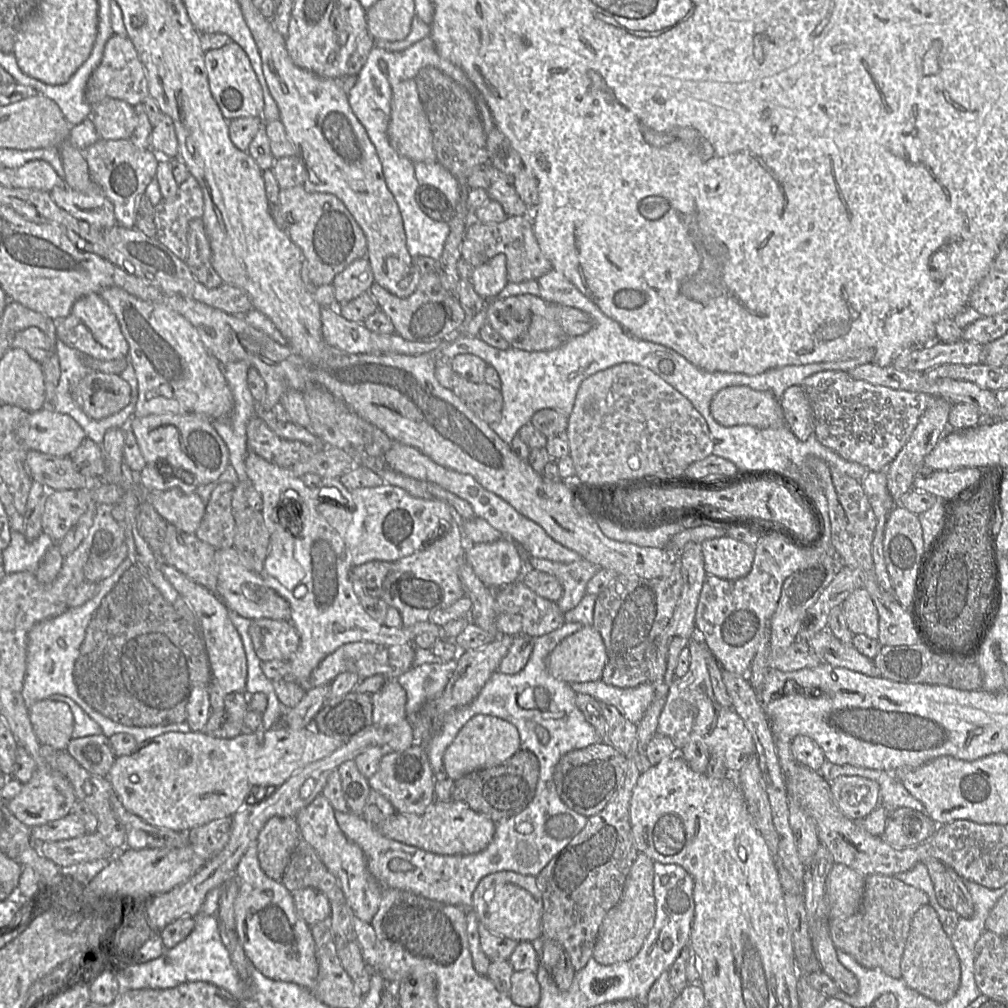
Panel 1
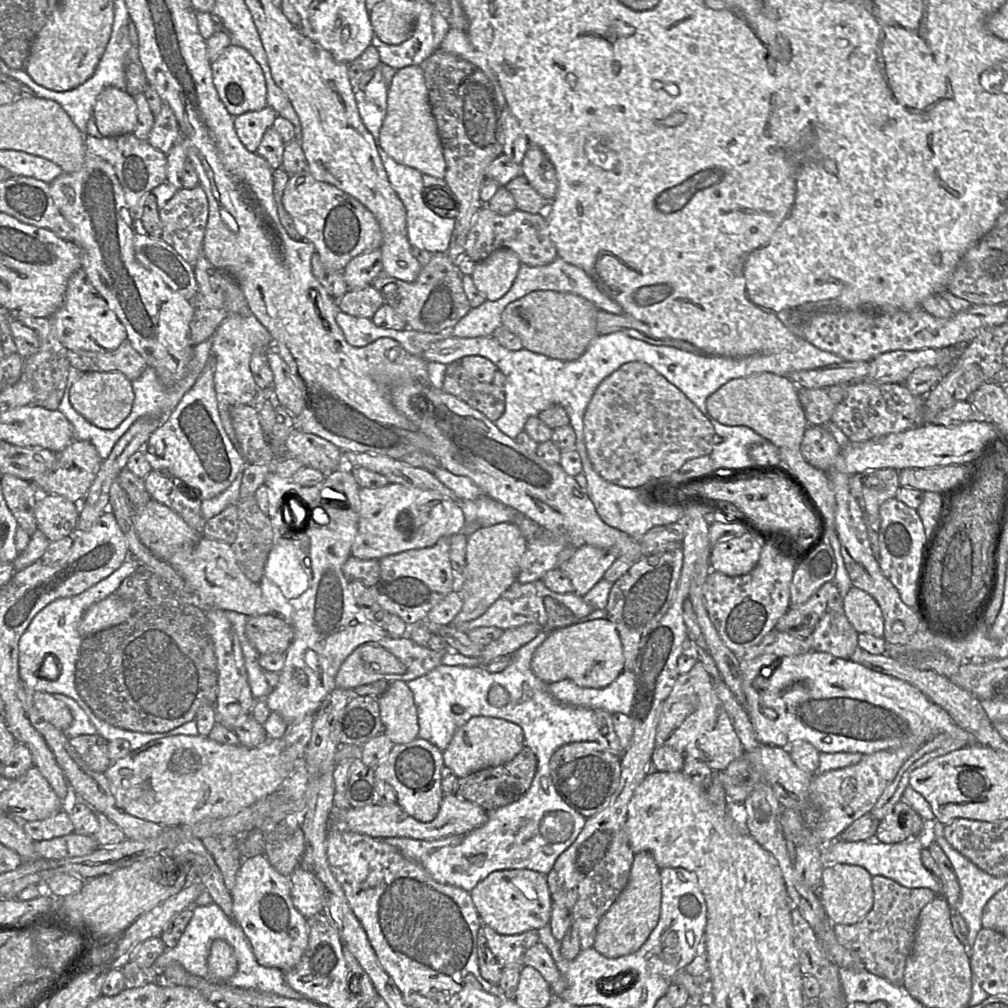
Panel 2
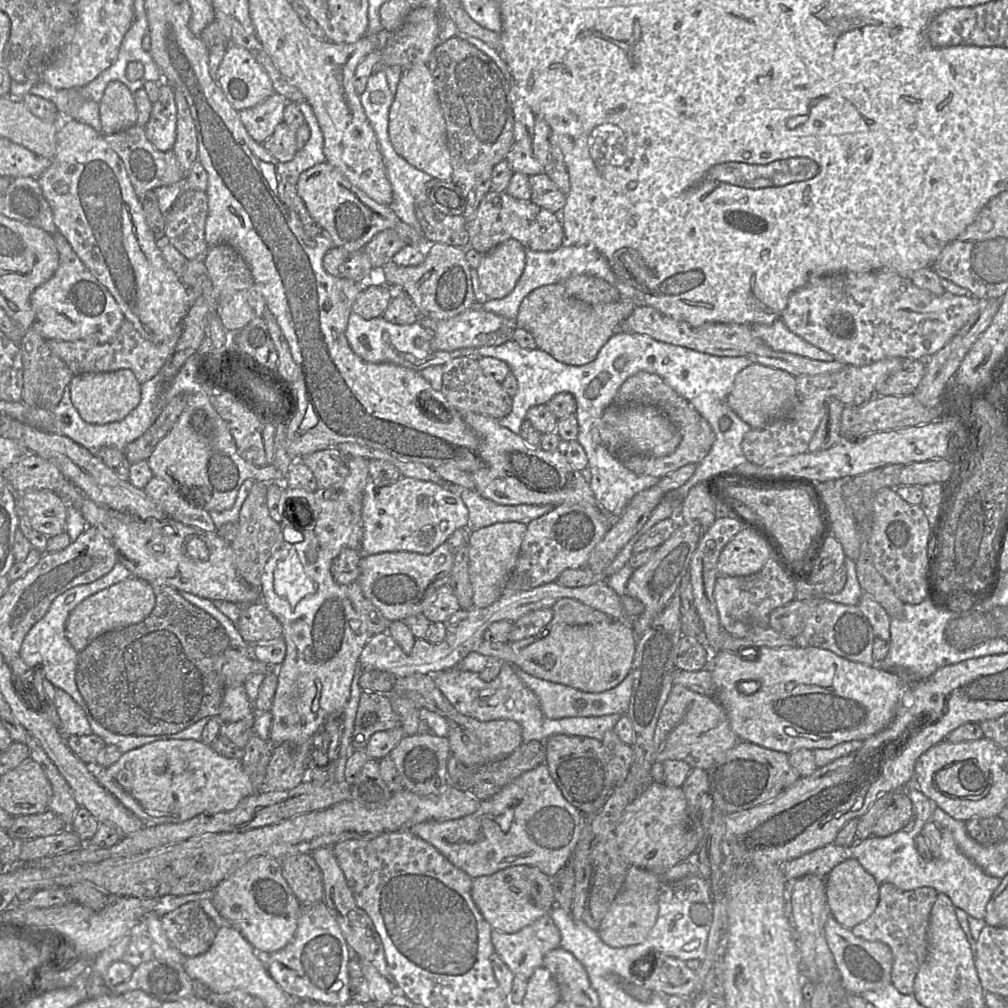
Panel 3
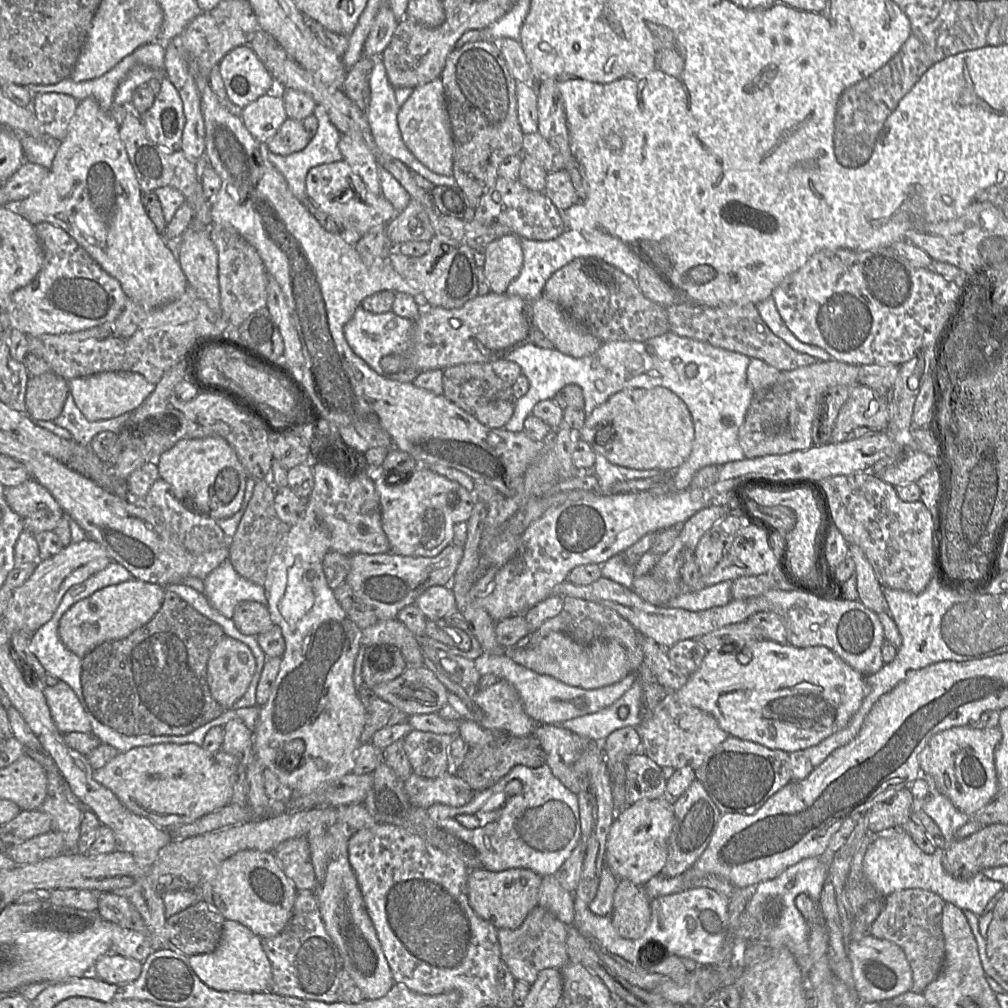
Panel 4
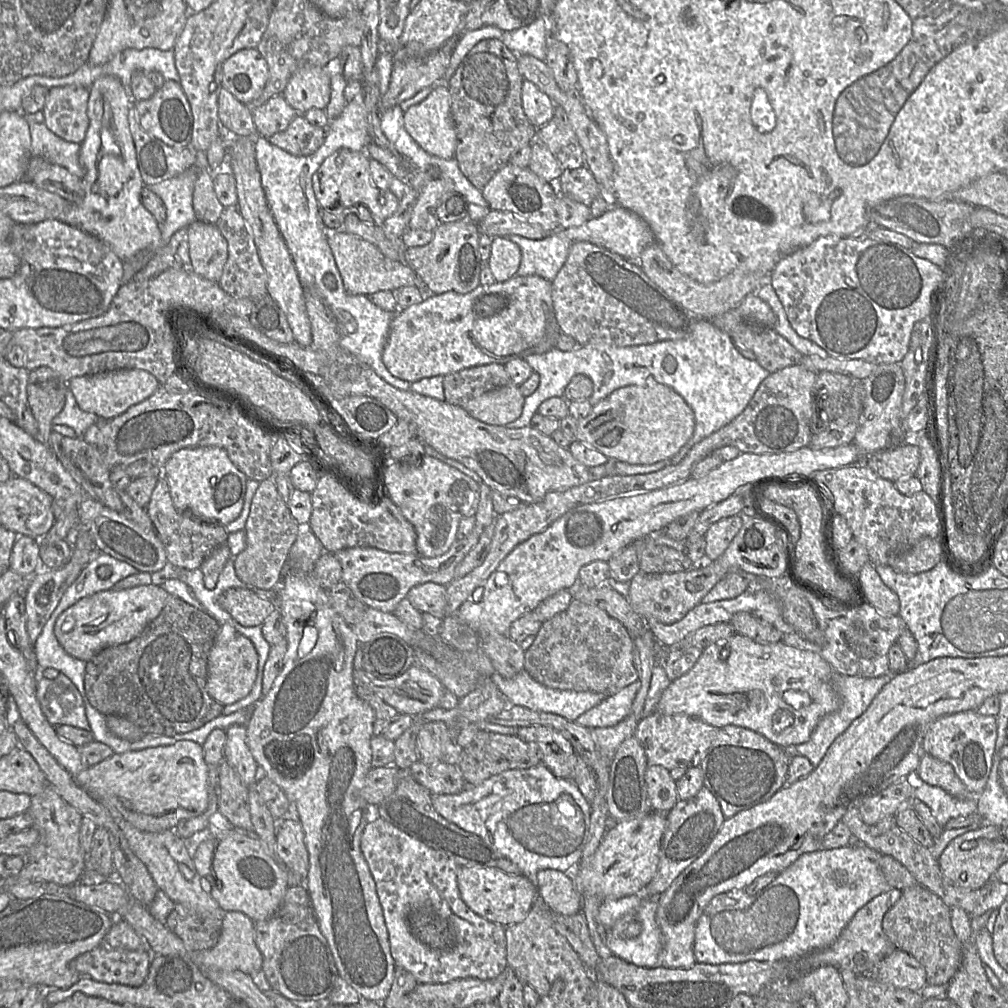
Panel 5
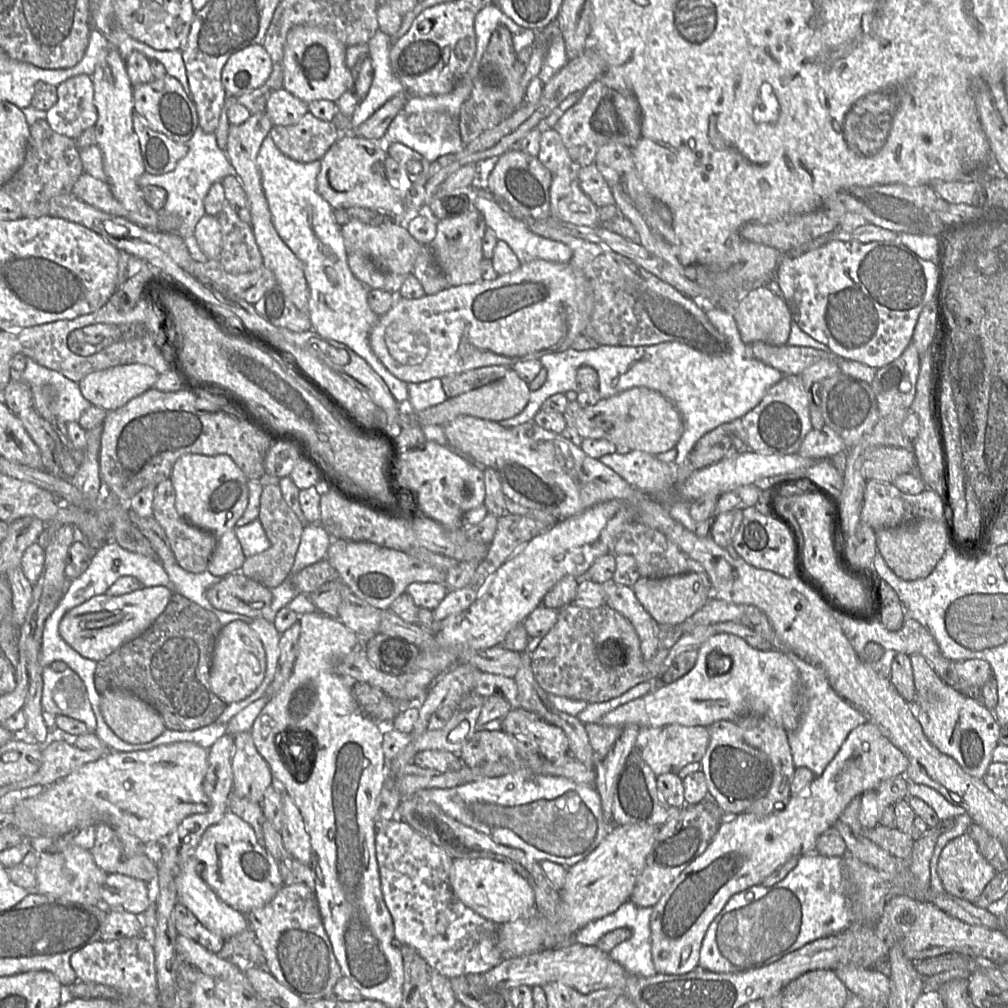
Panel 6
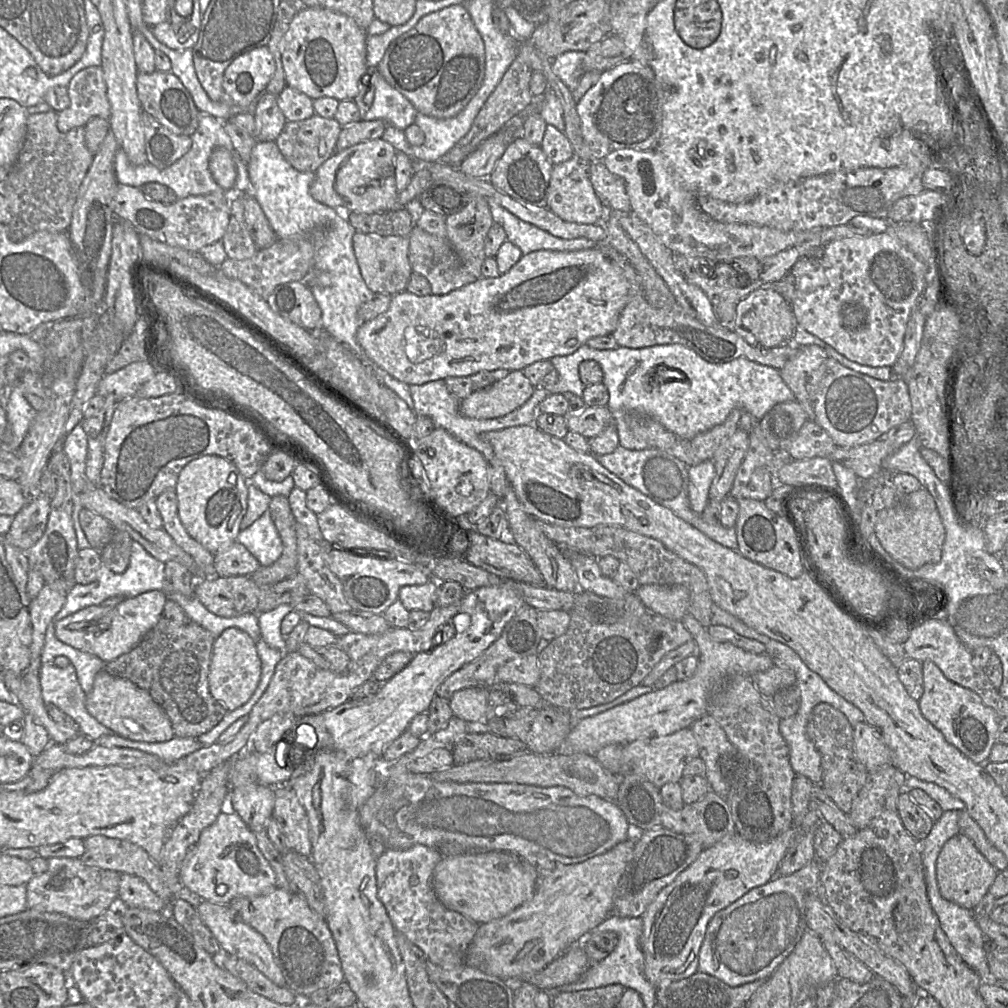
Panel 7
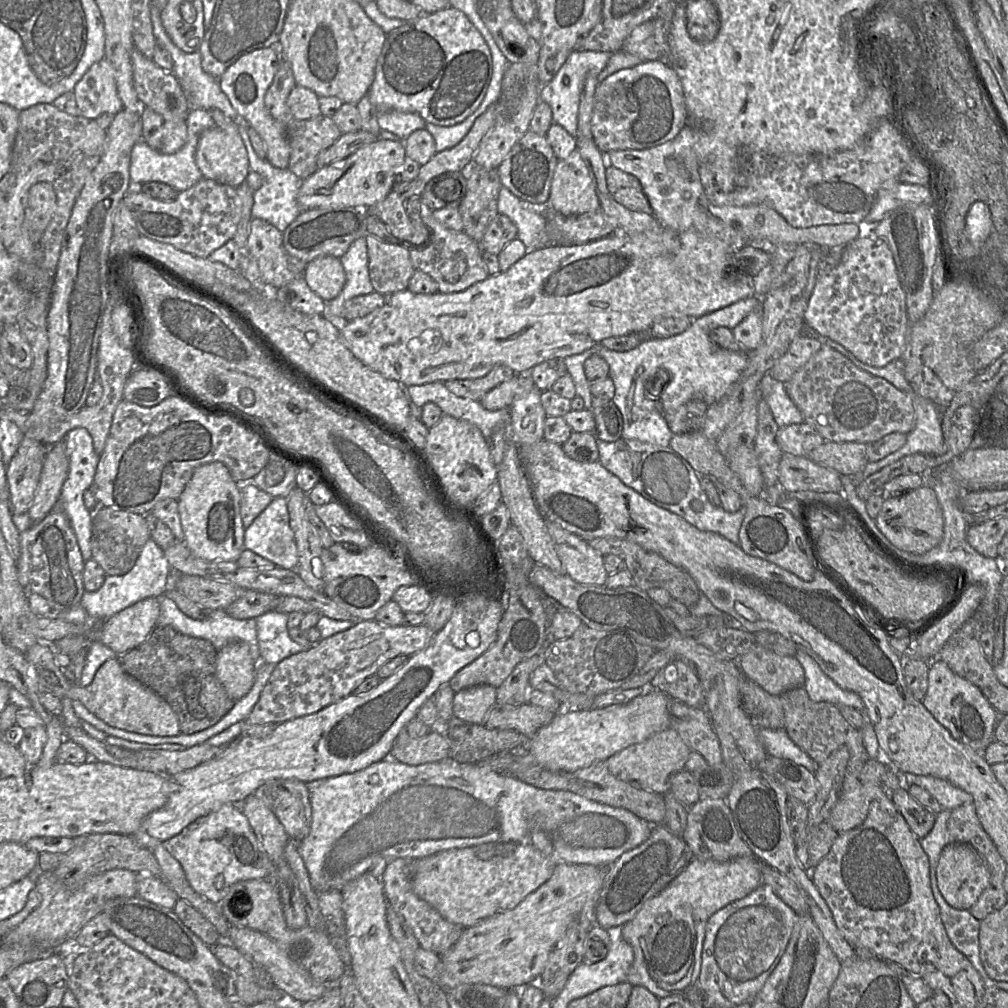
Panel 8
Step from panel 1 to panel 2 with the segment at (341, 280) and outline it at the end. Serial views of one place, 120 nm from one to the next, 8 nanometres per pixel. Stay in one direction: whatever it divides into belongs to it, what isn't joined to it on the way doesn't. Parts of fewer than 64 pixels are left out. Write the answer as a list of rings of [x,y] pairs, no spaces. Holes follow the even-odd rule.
[[[380,248],[354,257],[344,268],[343,277],[349,290],[370,285],[382,273],[382,254]]]

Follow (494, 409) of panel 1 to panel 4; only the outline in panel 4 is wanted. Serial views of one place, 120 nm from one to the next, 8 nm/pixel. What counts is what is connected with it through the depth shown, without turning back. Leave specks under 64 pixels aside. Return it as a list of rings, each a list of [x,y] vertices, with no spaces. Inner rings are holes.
[[[464,363],[443,370],[443,395],[455,405],[474,415],[476,410],[492,401],[514,401],[512,387],[494,372],[491,363]]]

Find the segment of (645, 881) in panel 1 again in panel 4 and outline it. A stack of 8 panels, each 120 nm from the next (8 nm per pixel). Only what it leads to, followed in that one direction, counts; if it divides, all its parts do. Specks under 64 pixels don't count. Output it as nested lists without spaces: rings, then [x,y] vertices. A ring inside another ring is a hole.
[[[629,880],[618,881],[611,918],[620,937],[634,940],[644,933],[651,917],[650,902],[643,886]]]

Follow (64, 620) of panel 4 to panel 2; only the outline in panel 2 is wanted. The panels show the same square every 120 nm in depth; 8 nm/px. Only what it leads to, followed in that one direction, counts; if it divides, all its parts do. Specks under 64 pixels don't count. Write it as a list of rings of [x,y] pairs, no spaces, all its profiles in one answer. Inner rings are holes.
[[[111,594],[93,604],[83,615],[78,633],[82,638],[126,621],[134,613],[132,601]]]

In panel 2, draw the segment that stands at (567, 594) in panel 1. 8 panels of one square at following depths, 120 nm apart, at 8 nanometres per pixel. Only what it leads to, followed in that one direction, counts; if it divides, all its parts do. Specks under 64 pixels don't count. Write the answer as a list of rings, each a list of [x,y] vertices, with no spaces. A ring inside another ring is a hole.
[[[583,545],[558,569],[571,580],[573,593],[584,596],[603,578],[607,569],[618,557],[616,549]]]

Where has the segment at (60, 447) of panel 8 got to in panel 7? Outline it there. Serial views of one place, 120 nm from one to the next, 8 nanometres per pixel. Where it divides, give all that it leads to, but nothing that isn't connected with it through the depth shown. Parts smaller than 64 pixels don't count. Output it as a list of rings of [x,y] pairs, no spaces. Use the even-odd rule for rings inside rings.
[[[42,493],[31,496],[29,502],[14,516],[9,531],[2,536],[7,542],[23,551],[29,550],[43,535],[51,499]]]

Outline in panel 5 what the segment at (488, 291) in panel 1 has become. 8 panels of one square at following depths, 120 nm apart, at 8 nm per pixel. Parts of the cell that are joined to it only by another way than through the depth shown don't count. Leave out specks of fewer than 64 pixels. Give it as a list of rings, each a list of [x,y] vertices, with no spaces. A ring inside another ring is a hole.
[[[495,237],[491,245],[491,255],[487,262],[494,279],[498,283],[514,277],[521,263],[520,248],[507,237]]]

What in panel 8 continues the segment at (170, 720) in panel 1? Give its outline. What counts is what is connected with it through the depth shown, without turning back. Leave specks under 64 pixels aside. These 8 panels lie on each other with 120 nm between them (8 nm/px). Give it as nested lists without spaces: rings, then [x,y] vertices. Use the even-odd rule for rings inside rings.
[[[156,625],[137,647],[118,656],[122,669],[163,698],[177,716],[179,731],[190,735],[216,724],[234,706],[215,674],[217,650],[208,640]]]

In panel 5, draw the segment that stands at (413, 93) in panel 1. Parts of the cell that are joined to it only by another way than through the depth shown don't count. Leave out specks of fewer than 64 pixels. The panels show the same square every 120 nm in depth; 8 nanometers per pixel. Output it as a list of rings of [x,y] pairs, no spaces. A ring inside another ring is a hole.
[[[448,86],[435,87],[423,101],[406,110],[403,119],[407,132],[426,152],[442,159],[451,159],[455,156],[457,136]]]

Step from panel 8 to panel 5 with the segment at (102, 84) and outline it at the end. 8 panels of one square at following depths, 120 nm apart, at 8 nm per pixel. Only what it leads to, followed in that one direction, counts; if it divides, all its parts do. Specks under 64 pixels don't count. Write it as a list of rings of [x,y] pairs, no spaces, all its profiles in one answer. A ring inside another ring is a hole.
[[[79,85],[49,89],[42,109],[43,123],[59,138],[80,144],[89,127],[89,93],[90,88]]]

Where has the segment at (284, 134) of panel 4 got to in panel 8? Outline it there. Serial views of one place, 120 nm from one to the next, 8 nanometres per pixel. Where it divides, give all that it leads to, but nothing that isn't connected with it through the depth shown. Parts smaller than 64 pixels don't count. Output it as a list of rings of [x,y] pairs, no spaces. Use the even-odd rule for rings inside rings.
[[[318,115],[312,119],[293,119],[286,126],[290,146],[288,169],[305,179],[318,169],[318,155],[330,147],[342,134],[331,116]]]

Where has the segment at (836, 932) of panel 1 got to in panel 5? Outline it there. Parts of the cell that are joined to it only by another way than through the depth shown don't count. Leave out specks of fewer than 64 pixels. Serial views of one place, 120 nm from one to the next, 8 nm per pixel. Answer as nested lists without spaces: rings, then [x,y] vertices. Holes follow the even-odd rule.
[[[920,884],[900,890],[900,898],[884,915],[883,931],[895,948],[907,952],[925,968],[927,985],[947,985],[962,959],[962,946],[951,924],[951,908]]]

